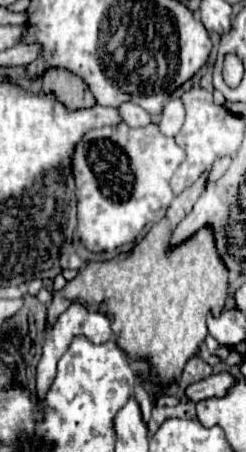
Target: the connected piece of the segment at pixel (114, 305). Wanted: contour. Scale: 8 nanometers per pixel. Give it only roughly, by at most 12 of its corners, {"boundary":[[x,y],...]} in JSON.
{"boundary":[[207,175],[129,251],[89,261],[47,323],[95,303],[117,345],[181,375],[227,299],[201,227],[171,247]]}

